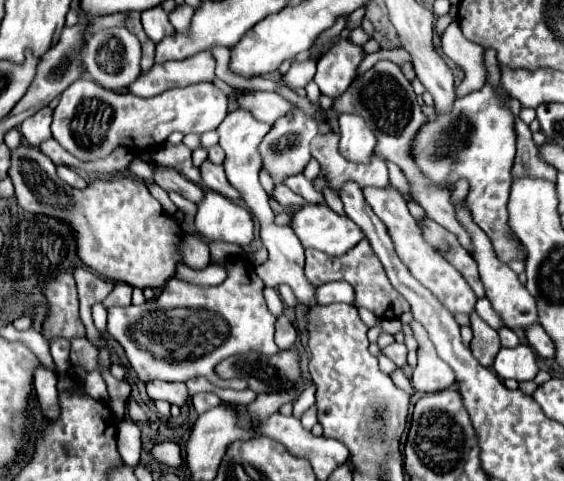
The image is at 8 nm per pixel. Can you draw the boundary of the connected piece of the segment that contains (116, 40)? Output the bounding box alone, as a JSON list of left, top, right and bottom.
[85,28,141,92]

